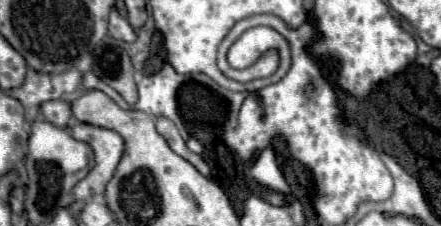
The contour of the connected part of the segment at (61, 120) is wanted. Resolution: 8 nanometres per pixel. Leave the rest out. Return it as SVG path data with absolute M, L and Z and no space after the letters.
M51 100L51 102L43 102L41 104L41 114L47 122L55 124L55 126L67 126L73 116L71 116L71 108L67 102L61 100Z

